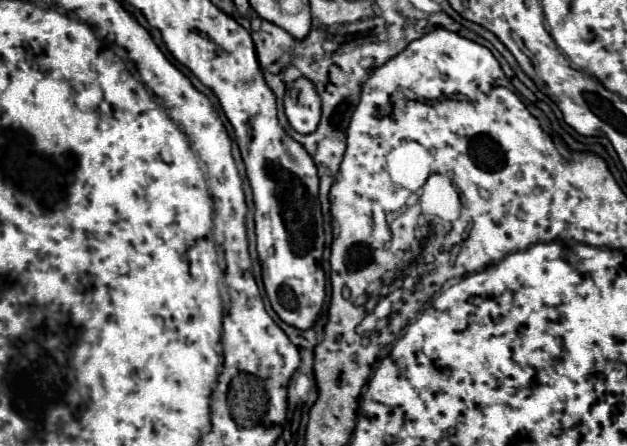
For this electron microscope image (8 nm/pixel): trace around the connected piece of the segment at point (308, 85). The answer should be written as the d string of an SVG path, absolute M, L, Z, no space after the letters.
M308 77L286 85L284 109L290 125L298 133L312 133L320 121L320 95Z

